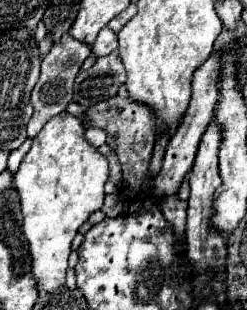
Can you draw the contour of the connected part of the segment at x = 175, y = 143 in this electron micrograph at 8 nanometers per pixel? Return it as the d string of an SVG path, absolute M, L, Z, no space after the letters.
M214 52L194 74L190 106L188 106L186 114L182 116L182 122L180 122L176 134L170 138L170 144L166 148L162 170L154 182L154 198L162 198L162 194L176 194L182 178L192 170L200 138L214 118L214 106L218 102L218 80L220 80L220 62L218 62L218 52Z

